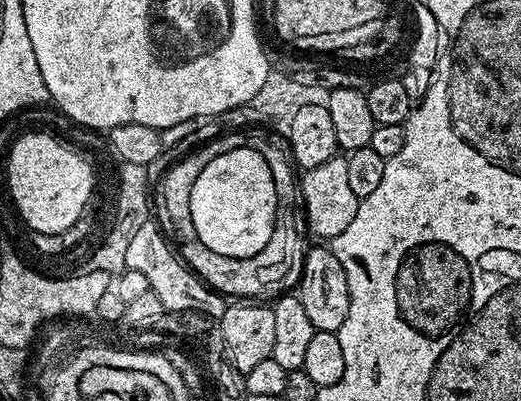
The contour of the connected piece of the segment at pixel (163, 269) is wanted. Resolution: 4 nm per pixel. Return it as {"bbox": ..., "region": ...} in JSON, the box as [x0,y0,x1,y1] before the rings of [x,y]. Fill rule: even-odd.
{"bbox":[125,221,229,319],"region":[[[146,221],[138,224],[129,237],[129,245],[125,256],[126,270],[142,273],[149,281],[151,291],[161,297],[161,305],[165,305],[168,313],[178,313],[181,310],[197,310],[209,314],[214,319],[220,319],[229,306],[228,300],[199,279],[198,275],[184,263],[177,254],[176,248],[167,244],[165,236],[159,232],[157,224]]]}

